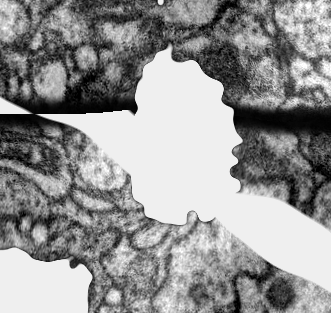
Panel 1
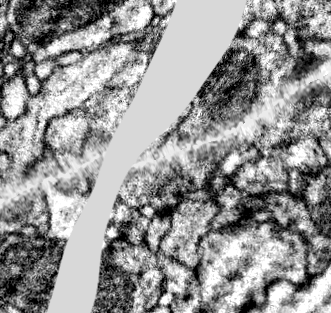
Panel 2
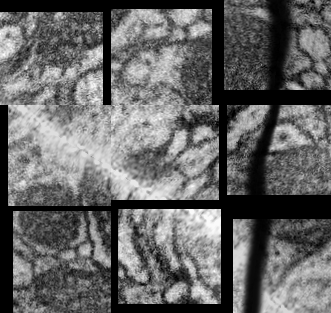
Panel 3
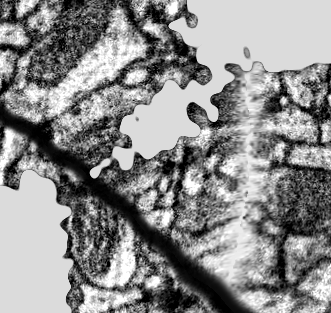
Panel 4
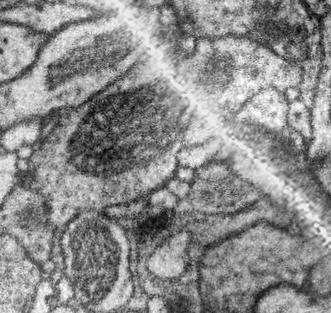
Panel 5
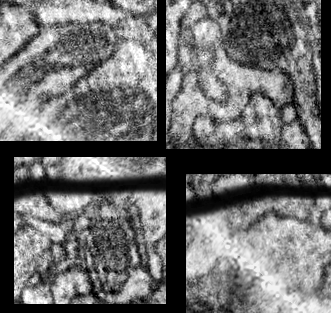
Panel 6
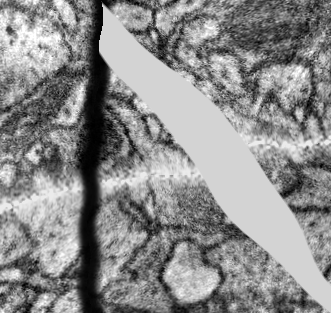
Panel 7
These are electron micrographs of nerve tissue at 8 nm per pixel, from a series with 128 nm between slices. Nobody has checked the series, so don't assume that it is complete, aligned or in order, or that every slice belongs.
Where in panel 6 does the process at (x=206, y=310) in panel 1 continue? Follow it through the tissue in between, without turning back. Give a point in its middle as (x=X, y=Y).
(x=279, y=254)

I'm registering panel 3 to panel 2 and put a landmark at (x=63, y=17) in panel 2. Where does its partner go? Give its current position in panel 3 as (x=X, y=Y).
(x=86, y=28)

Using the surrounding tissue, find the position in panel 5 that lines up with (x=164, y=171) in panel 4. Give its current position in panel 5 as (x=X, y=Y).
(x=181, y=153)

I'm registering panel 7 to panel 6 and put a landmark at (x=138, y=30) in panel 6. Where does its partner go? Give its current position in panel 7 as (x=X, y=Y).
(x=138, y=28)

